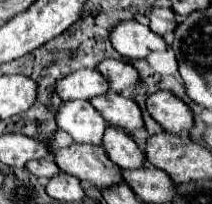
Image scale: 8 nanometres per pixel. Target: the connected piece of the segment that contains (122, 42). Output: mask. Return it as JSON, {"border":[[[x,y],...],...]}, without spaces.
{"border":[[[134,19],[118,23],[110,33],[110,41],[114,49],[126,59],[146,59],[154,51],[168,49],[160,35]]]}

